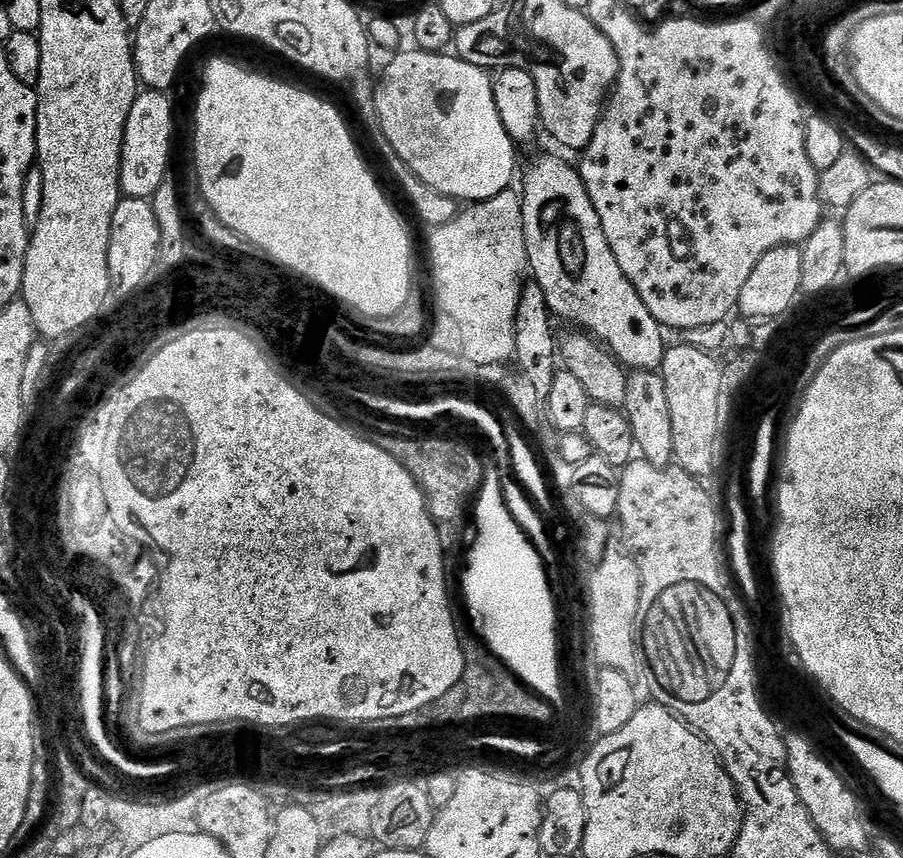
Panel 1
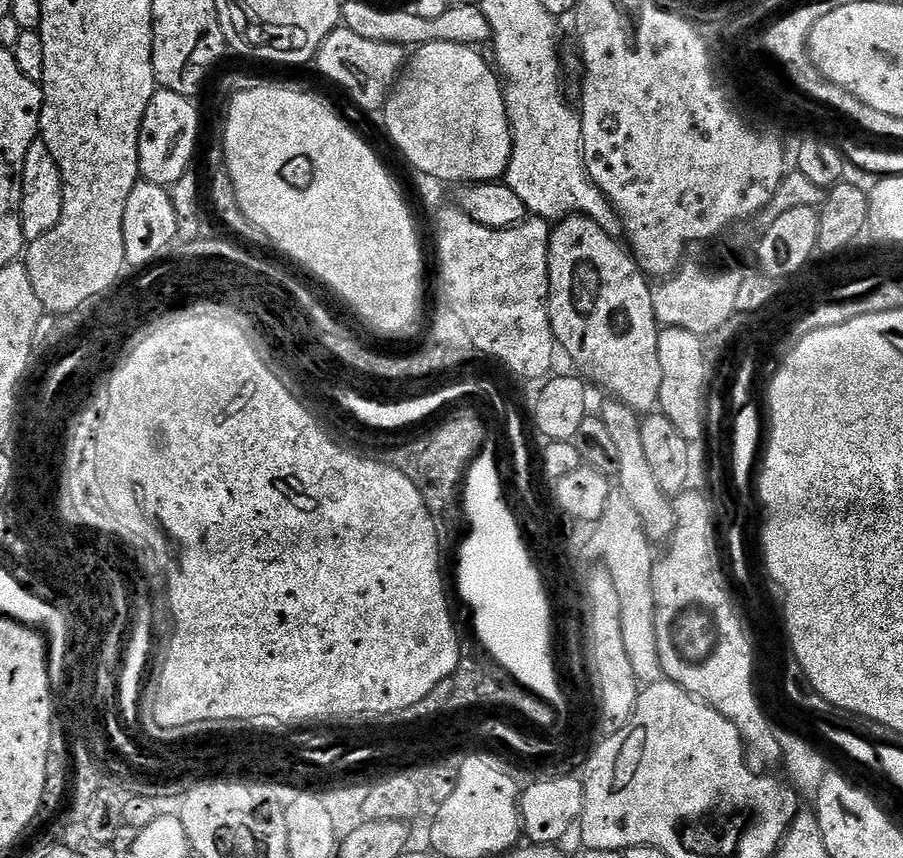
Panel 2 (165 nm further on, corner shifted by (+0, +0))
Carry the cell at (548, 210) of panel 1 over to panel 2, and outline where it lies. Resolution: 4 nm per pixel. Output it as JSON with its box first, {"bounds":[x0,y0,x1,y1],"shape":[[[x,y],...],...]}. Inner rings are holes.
{"bounds":[548,216,662,414],"shape":[[[566,216],[549,231],[548,277],[550,278],[550,294],[548,295],[548,313],[550,314],[552,334],[556,337],[556,343],[562,349],[563,355],[565,352],[576,363],[577,369],[575,368],[575,371],[585,381],[591,382],[593,385],[596,383],[598,387],[605,388],[609,397],[621,400],[623,404],[633,408],[637,414],[648,414],[659,405],[660,391],[662,390],[662,358],[658,358],[658,338],[662,328],[656,322],[654,302],[652,301],[654,288],[649,277],[640,269],[640,265],[636,263],[636,258],[631,251],[621,241],[620,245],[615,240],[616,238],[613,233],[602,230],[602,226],[598,226],[598,222],[594,222],[588,216]]]}

